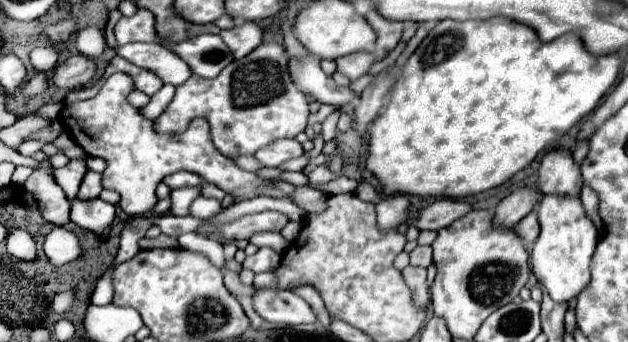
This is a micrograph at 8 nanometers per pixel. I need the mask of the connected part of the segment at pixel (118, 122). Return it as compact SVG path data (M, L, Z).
M110 75L102 85L100 93L90 101L66 103L62 109L62 123L66 125L70 137L92 157L102 157L108 167L102 173L102 187L120 193L120 207L128 217L140 217L150 213L156 205L158 183L176 171L190 171L200 175L206 183L220 187L232 197L252 199L252 197L290 197L298 207L308 213L320 213L326 207L326 193L312 187L298 187L282 179L264 179L256 173L240 169L232 159L220 155L210 141L210 127L204 119L194 119L182 135L158 135L152 129L152 121L140 117L138 109L126 101L126 95L134 89L128 75Z

